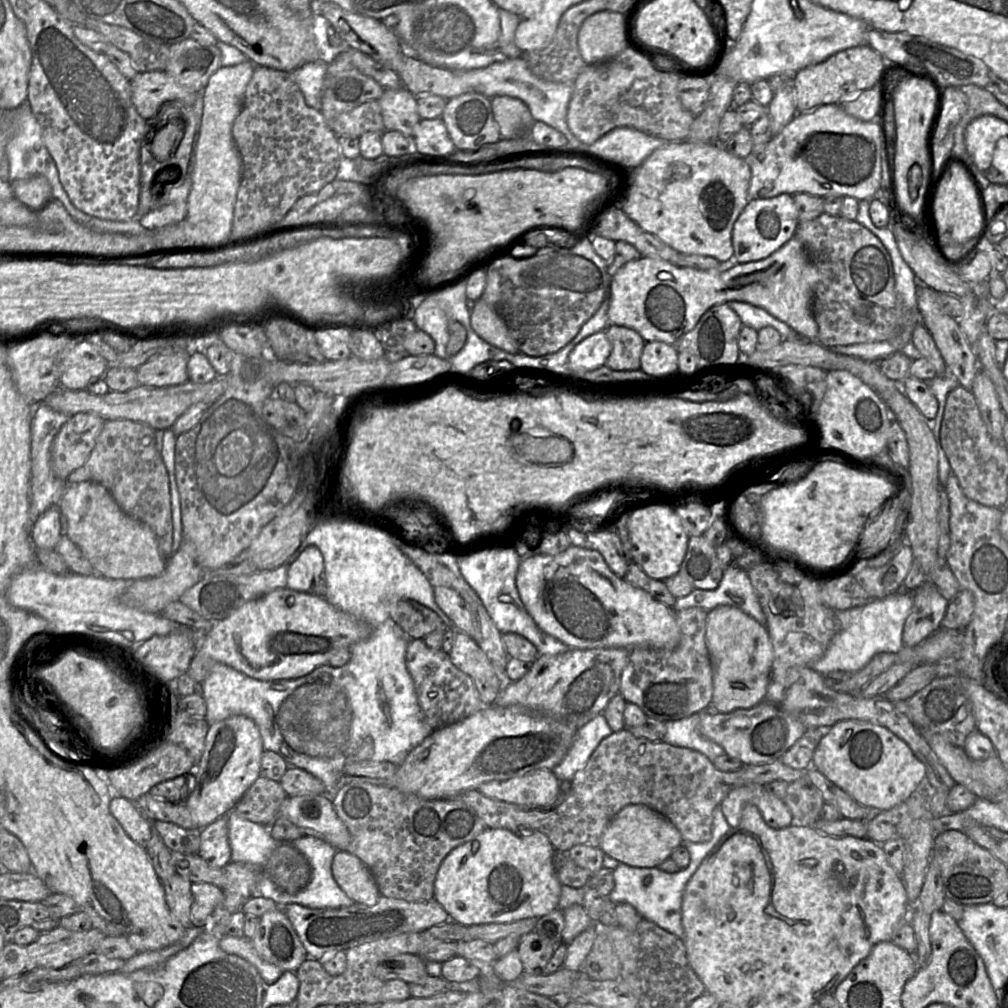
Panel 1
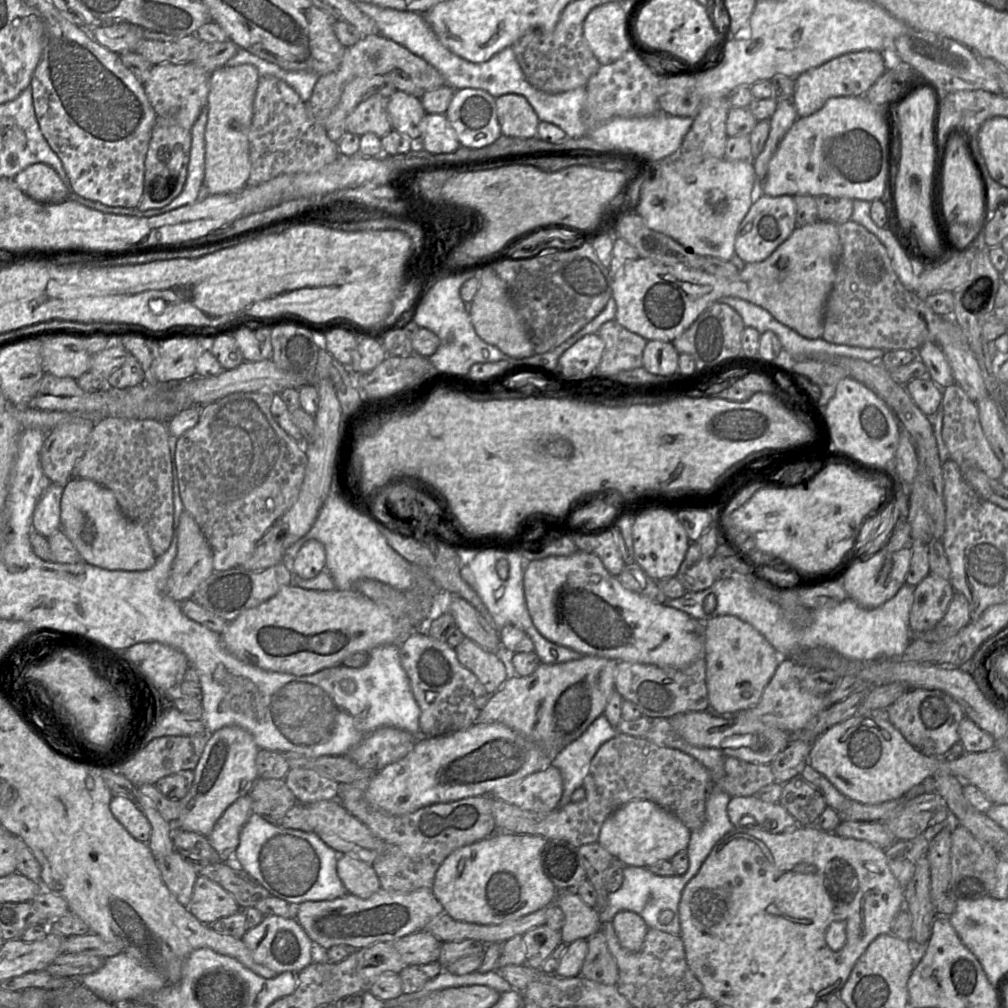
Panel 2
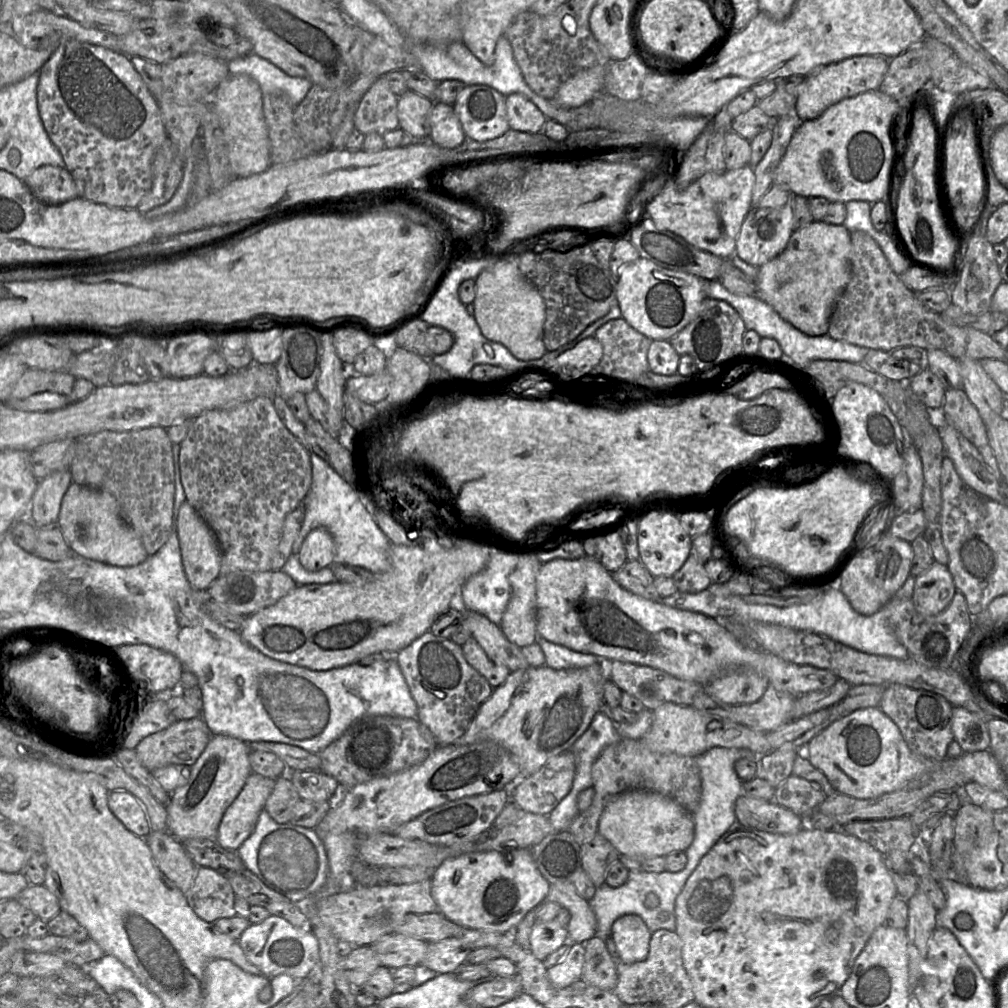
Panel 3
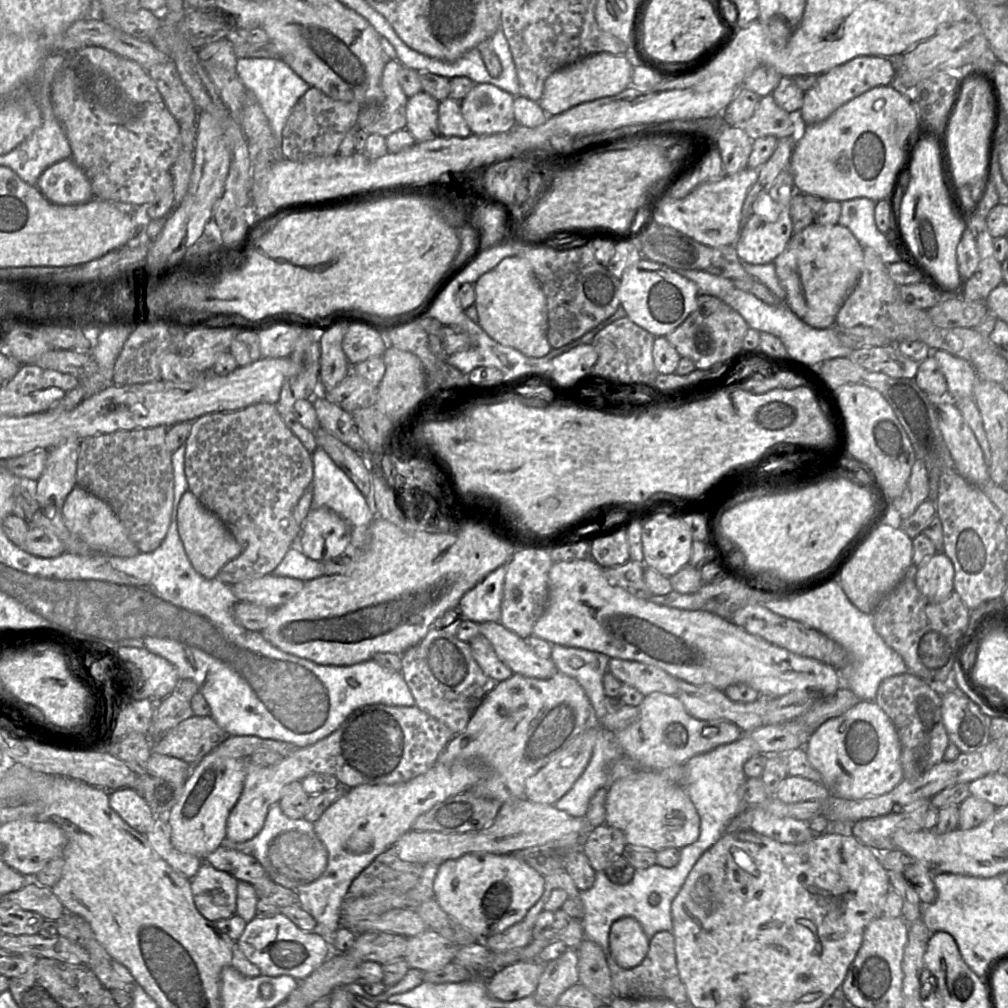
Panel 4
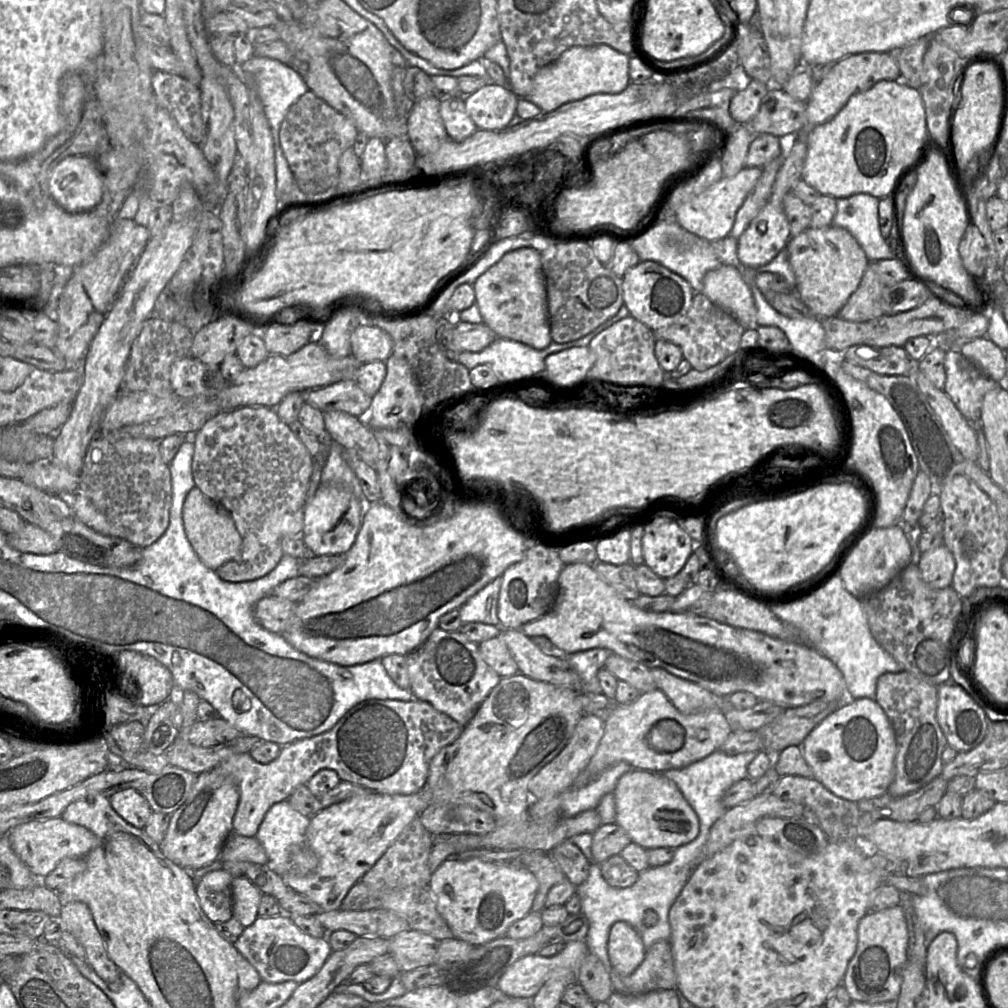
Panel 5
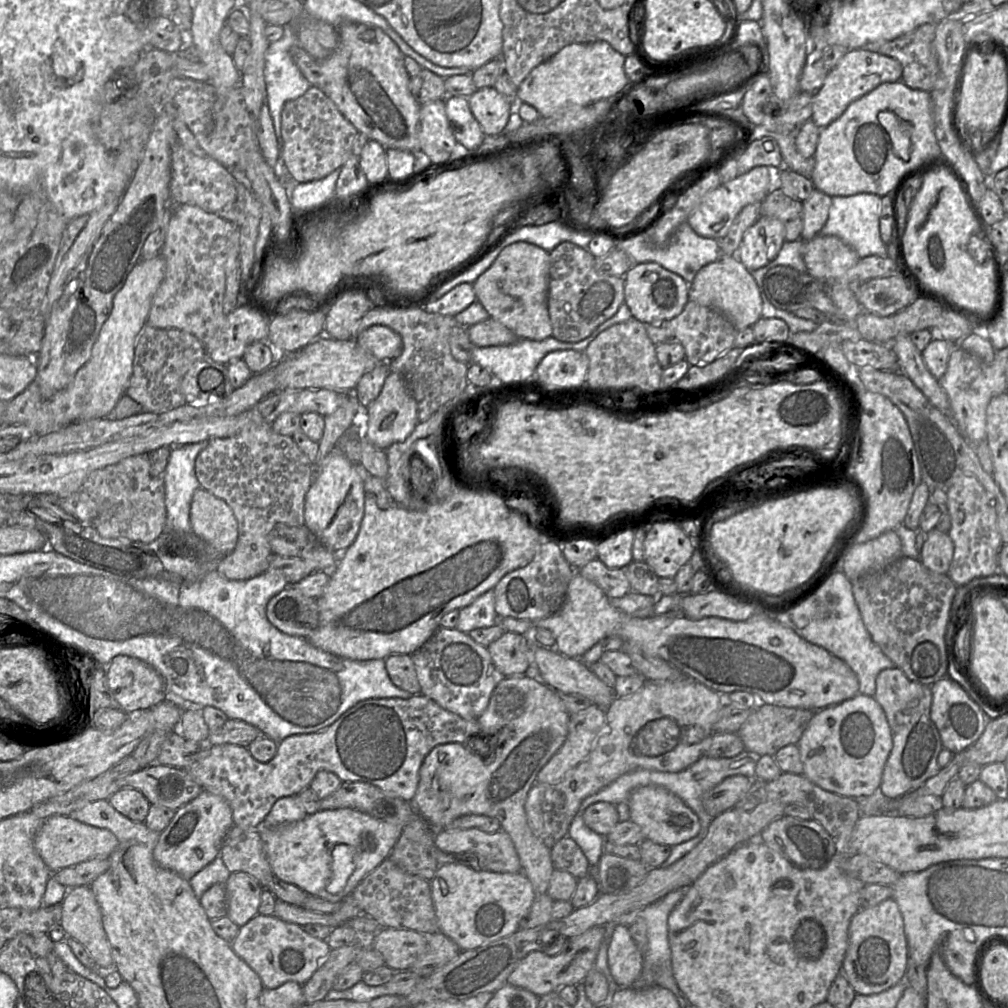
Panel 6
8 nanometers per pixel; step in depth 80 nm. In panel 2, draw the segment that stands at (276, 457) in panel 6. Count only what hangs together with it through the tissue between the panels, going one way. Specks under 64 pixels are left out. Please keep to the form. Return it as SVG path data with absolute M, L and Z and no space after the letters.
M241 392L229 394L213 403L204 405L199 419L194 427L177 438L175 453L176 471L184 510L189 512L203 532L213 553L213 568L215 572L227 571L241 566L253 552L257 542L269 528L285 513L296 501L307 466L307 456L301 442L294 440L274 419L271 413L272 393Z

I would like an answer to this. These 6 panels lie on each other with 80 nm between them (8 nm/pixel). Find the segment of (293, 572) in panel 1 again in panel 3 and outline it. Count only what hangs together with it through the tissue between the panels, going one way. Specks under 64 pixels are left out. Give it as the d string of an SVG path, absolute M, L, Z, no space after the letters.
M324 527L311 530L298 552L301 565L309 571L318 571L330 566L334 557L335 543L330 532Z

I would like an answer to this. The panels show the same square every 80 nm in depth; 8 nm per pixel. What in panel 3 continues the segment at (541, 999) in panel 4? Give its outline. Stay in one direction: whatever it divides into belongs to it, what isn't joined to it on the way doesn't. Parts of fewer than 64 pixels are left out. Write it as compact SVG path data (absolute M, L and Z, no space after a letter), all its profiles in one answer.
M571 943L561 962L547 969L554 987L565 988L582 978L584 954L584 943Z

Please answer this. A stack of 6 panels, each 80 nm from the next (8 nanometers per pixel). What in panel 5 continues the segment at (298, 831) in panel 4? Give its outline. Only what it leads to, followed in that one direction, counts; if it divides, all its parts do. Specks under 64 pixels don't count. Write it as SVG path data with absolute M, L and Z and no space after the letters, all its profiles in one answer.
M288 800L275 803L270 807L255 837L267 854L266 865L271 871L279 876L286 873L307 875L318 866L319 858L310 847L306 836L309 823L310 817L293 809Z

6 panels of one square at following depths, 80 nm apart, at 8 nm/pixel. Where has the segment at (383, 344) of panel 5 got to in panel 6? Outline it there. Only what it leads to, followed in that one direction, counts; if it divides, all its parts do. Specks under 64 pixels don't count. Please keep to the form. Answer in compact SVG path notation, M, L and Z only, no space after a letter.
M372 325L356 337L357 343L381 362L391 361L402 349L401 336L384 325Z

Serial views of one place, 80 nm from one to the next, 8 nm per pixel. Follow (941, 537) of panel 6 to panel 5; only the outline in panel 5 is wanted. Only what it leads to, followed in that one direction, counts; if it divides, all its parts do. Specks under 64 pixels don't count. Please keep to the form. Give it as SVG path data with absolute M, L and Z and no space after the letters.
M944 545L924 552L918 563L922 579L933 589L952 586L956 568L952 552Z

